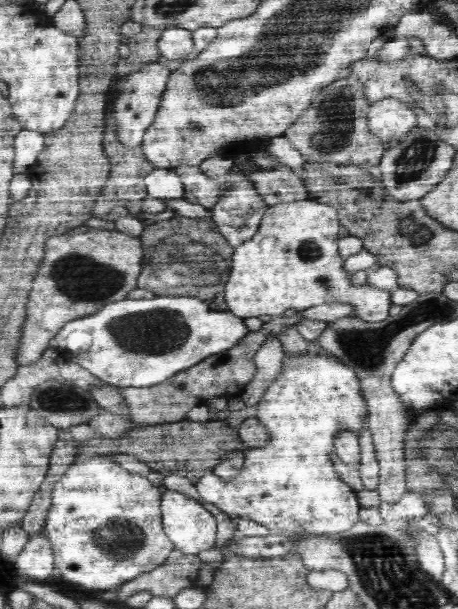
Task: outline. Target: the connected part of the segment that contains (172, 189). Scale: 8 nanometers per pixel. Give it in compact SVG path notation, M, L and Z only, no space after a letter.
M156 167L145 177L145 186L148 195L159 200L177 200L185 197L185 190L175 170Z

